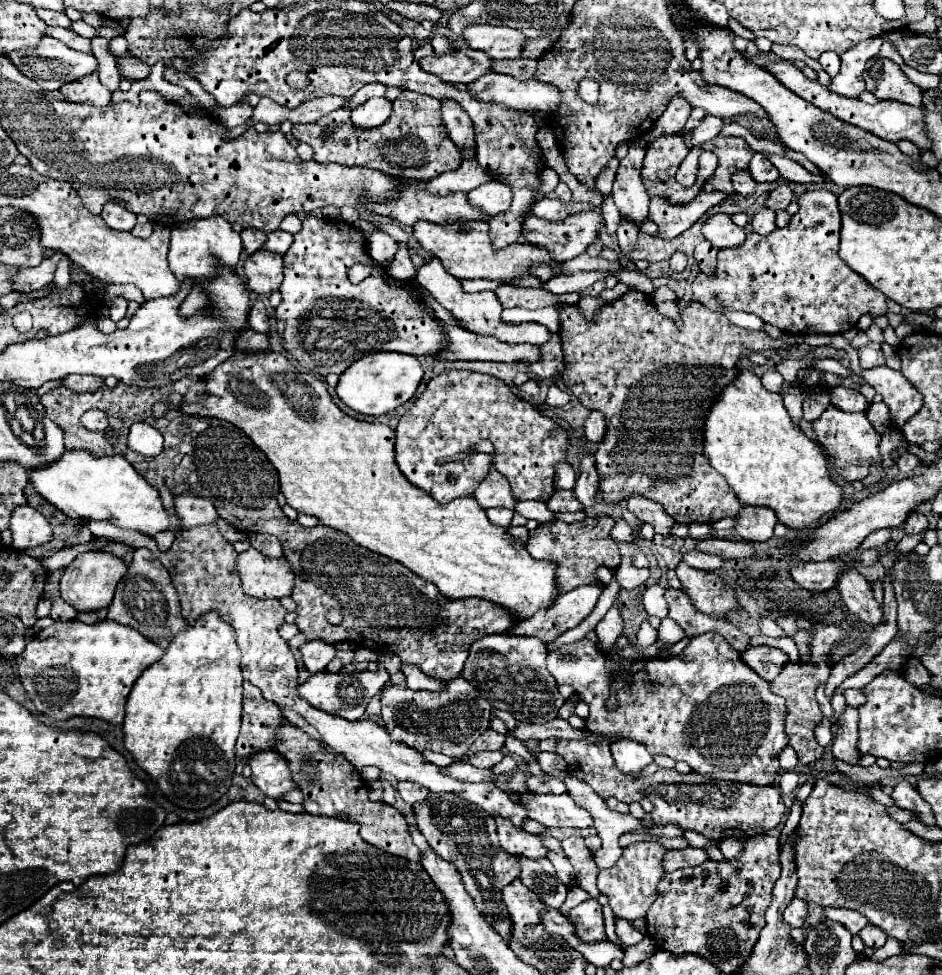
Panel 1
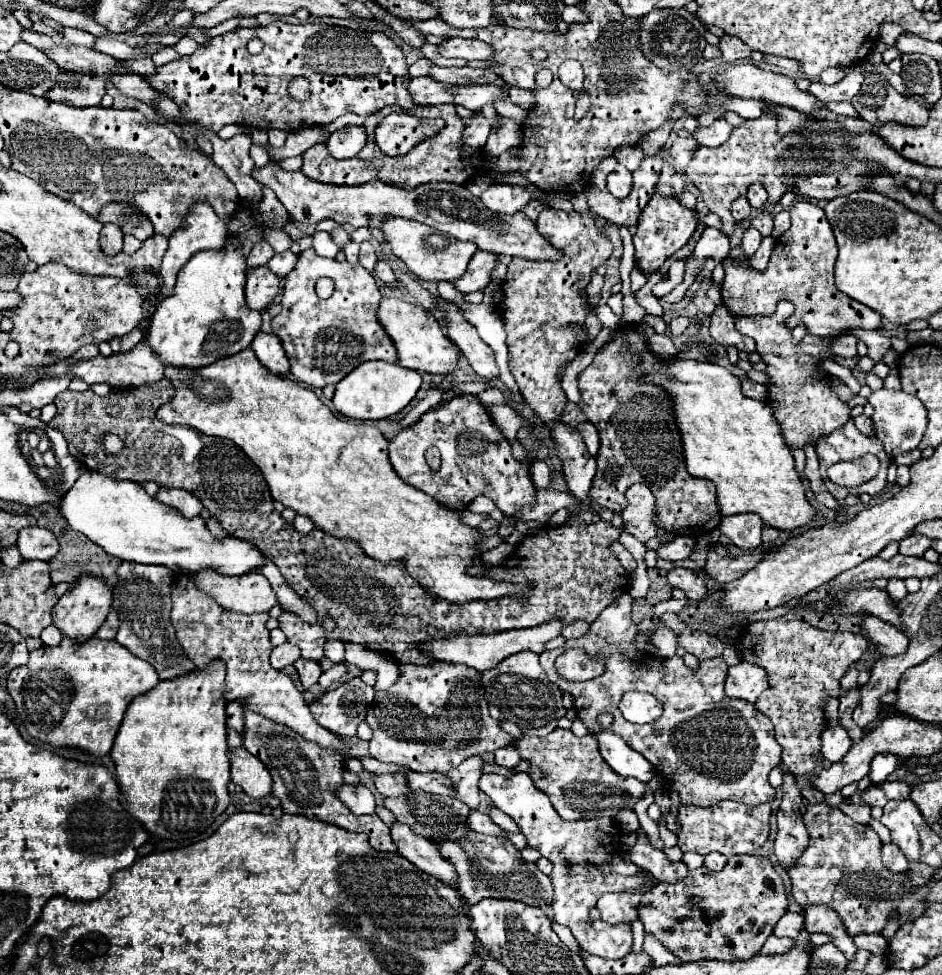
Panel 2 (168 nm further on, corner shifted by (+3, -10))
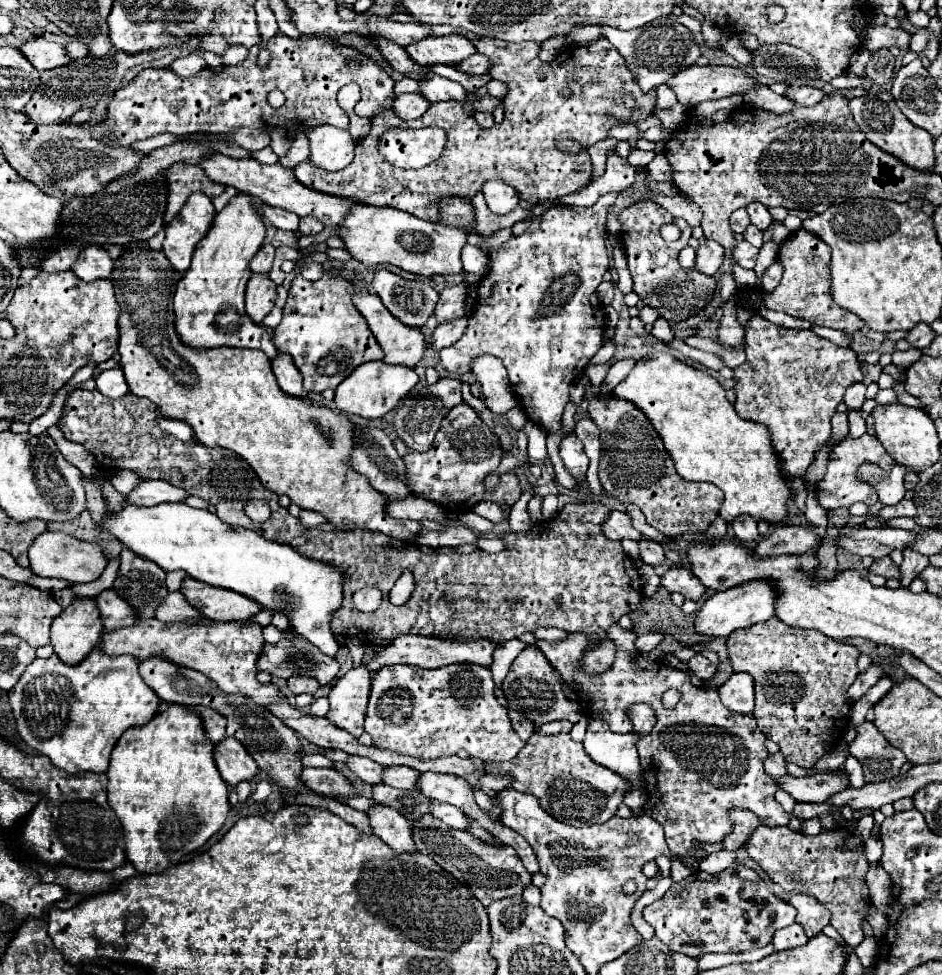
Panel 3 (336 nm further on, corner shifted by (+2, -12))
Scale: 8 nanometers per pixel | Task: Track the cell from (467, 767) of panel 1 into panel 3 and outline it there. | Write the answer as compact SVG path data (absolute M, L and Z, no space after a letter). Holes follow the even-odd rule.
M386 767L382 775L382 783L396 789L416 789L414 785L416 785L418 775L420 773L410 767Z

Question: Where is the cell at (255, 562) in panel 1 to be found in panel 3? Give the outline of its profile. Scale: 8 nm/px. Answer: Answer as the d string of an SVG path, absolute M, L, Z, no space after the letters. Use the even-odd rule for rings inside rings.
M190 577L182 581L180 593L194 609L212 621L248 621L262 609L244 595L222 587L206 587L206 583L198 583Z

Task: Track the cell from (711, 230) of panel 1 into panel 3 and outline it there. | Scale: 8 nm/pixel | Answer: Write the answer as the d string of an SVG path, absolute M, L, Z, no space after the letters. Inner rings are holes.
M708 239L700 241L698 257L696 257L696 269L706 273L706 275L718 273L718 269L724 263L724 253L726 253L726 249L720 243L708 241Z

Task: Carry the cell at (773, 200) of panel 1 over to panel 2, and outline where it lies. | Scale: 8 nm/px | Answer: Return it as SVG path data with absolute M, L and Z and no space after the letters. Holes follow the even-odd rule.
M761 209L761 211L759 211L759 215L751 219L751 227L759 229L759 231L761 231L761 235L763 235L763 237L767 237L767 235L771 235L771 231L773 231L773 217L775 217L775 215L773 215L771 211Z

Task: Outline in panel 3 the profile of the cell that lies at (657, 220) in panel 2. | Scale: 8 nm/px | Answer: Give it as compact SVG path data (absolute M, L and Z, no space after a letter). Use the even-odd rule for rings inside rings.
M640 201L620 211L618 221L622 223L622 231L618 233L618 237L624 247L628 269L634 279L634 293L644 301L644 305L656 309L658 315L664 317L666 321L678 323L678 321L686 321L688 317L696 315L712 301L718 281L694 269L682 269L678 263L678 253L688 245L688 239L692 235L692 227L684 219L672 217L666 209L662 209L654 201ZM664 223L676 223L676 227L682 233L678 241L662 239L660 227Z

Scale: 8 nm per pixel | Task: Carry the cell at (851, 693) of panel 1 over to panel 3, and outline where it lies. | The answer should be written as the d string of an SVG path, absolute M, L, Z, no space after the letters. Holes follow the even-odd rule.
M864 721L858 727L858 737L848 747L850 755L862 763L866 783L878 783L900 775L906 757L900 749L892 747L874 723Z

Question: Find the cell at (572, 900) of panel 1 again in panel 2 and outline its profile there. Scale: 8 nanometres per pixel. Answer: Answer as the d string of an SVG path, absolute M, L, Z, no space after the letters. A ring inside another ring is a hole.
M485 773L479 779L479 789L485 791L497 809L513 817L513 821L521 827L521 833L527 837L529 847L537 849L543 857L553 861L555 869L551 873L551 883L555 887L553 895L553 919L561 925L567 925L575 935L581 949L587 953L605 957L605 959L621 959L631 951L633 935L631 925L609 925L591 923L589 909L595 907L597 899L609 891L627 891L641 885L641 877L623 877L611 873L607 865L607 857L617 851L617 835L619 829L611 817L603 819L585 819L585 821L565 821L553 809L549 797L541 793L529 773L517 773L515 777L501 777L495 773Z

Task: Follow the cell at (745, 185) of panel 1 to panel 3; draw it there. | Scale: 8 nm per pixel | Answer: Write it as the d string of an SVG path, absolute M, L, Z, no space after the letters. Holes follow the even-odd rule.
M738 209L730 215L730 227L732 227L732 233L734 235L740 235L746 231L746 227L750 225L750 219L746 215L746 209Z

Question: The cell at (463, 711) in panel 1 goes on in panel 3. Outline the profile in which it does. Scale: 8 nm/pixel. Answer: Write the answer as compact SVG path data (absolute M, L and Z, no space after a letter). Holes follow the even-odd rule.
M454 663L454 667L442 669L422 669L410 665L382 667L374 675L370 685L370 701L364 729L374 737L376 747L384 747L418 759L450 757L456 755L458 749L466 749L472 759L510 761L526 745L512 729L508 709L504 709L494 697L494 681L490 669L472 663Z

